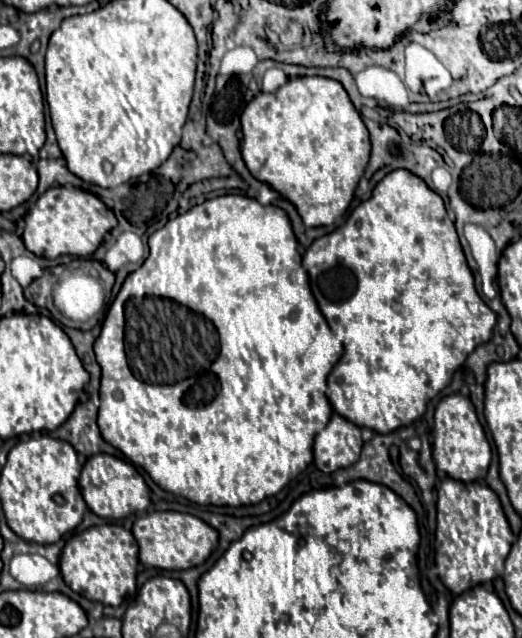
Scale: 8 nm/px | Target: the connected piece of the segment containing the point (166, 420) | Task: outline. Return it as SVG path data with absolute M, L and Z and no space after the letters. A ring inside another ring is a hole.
M222 195L222 197L210 199L202 205L192 207L190 211L176 217L174 221L168 221L162 229L158 229L156 233L150 235L148 247L150 247L148 259L142 263L140 269L136 269L134 273L130 273L126 277L118 297L114 299L114 303L110 305L110 309L106 313L106 319L102 323L102 333L94 343L96 361L101 369L100 401L102 401L102 405L98 411L100 433L112 447L120 449L126 455L126 459L130 459L134 465L142 467L152 477L152 481L168 493L182 495L198 505L218 505L218 507L222 507L222 505L230 505L230 507L256 505L262 499L276 495L284 485L288 485L296 477L296 473L304 471L308 467L308 463L312 461L314 435L318 429L322 429L328 423L328 419L332 415L332 407L326 399L326 377L332 371L332 367L336 365L336 361L340 359L342 345L332 335L328 323L324 321L324 317L322 317L322 313L310 293L308 277L306 277L306 271L302 269L300 253L296 251L298 241L290 229L290 221L288 221L286 213L282 213L282 209L272 207L272 205L264 207L256 199L250 199L244 195ZM152 299L168 299L170 303L176 303L174 307L186 309L188 311L186 325L182 319L180 321L182 329L160 331L160 329L150 329L150 325L146 329L146 315L148 315L148 321L158 321L158 319L150 319L150 317L158 317L156 311L152 313L152 309L150 309L150 305L154 303ZM128 307L132 307L132 321L130 323L126 319ZM182 331L184 331L184 339L188 339L188 341L176 339L182 335Z

